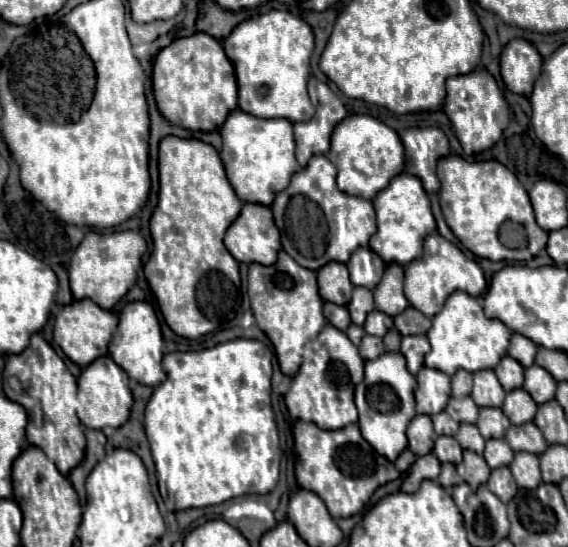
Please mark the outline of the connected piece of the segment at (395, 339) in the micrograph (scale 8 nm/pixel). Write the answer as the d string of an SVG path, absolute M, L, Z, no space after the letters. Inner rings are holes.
M391 328L391 332L387 332L387 336L383 336L383 344L385 344L387 352L397 352L399 342L401 342L401 334L395 328Z

